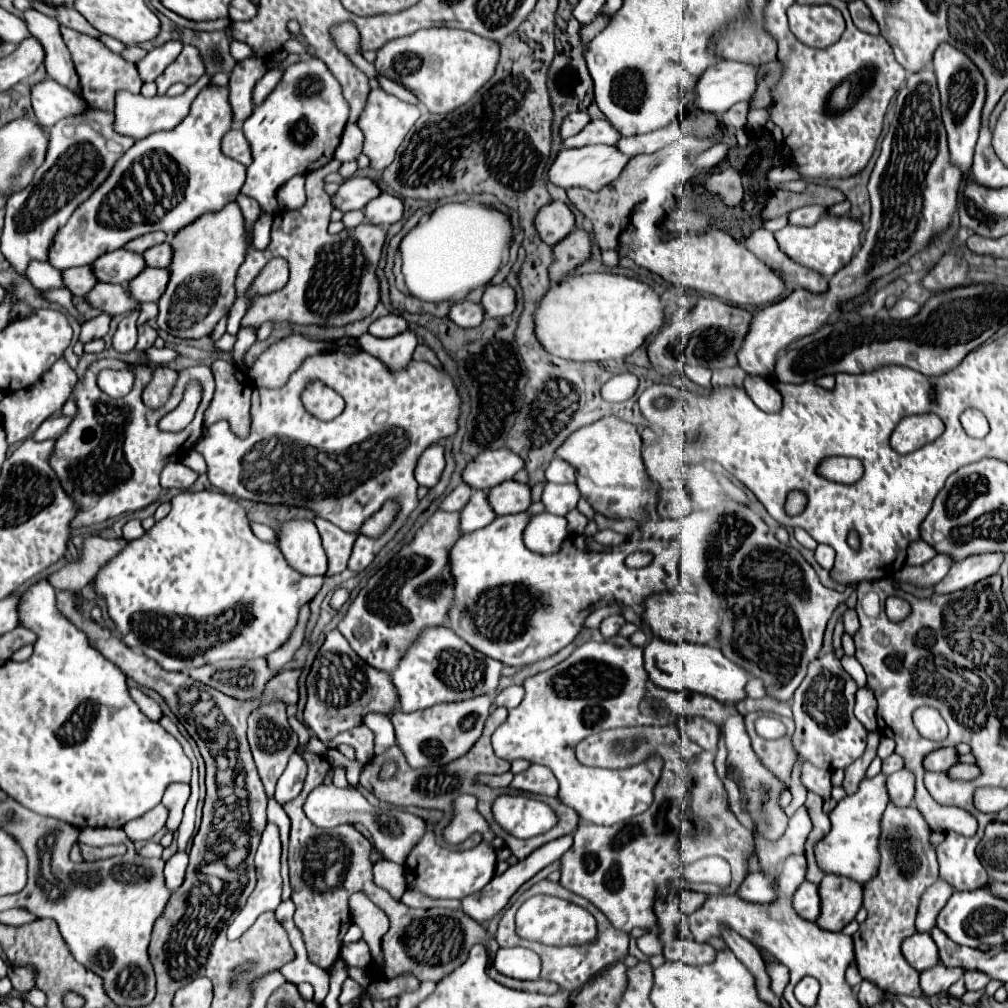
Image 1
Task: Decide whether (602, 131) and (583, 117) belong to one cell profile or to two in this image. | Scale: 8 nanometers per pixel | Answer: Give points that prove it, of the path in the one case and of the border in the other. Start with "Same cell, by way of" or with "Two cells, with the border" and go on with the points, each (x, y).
Two cells, with the border (563, 139), (575, 136), (576, 134), (578, 134), (578, 132), (581, 132), (583, 130), (583, 127), (586, 127), (594, 119)

